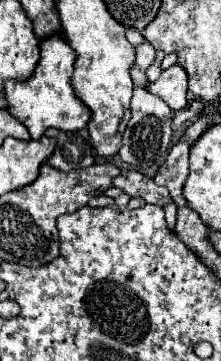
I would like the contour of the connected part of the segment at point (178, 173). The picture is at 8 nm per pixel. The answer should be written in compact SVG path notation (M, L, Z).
M180 138L178 144L168 154L170 165L164 163L154 177L156 184L159 186L164 184L170 190L170 196L178 208L188 206L188 202L182 194L182 186L188 178L188 152L190 152L190 144L184 138Z

